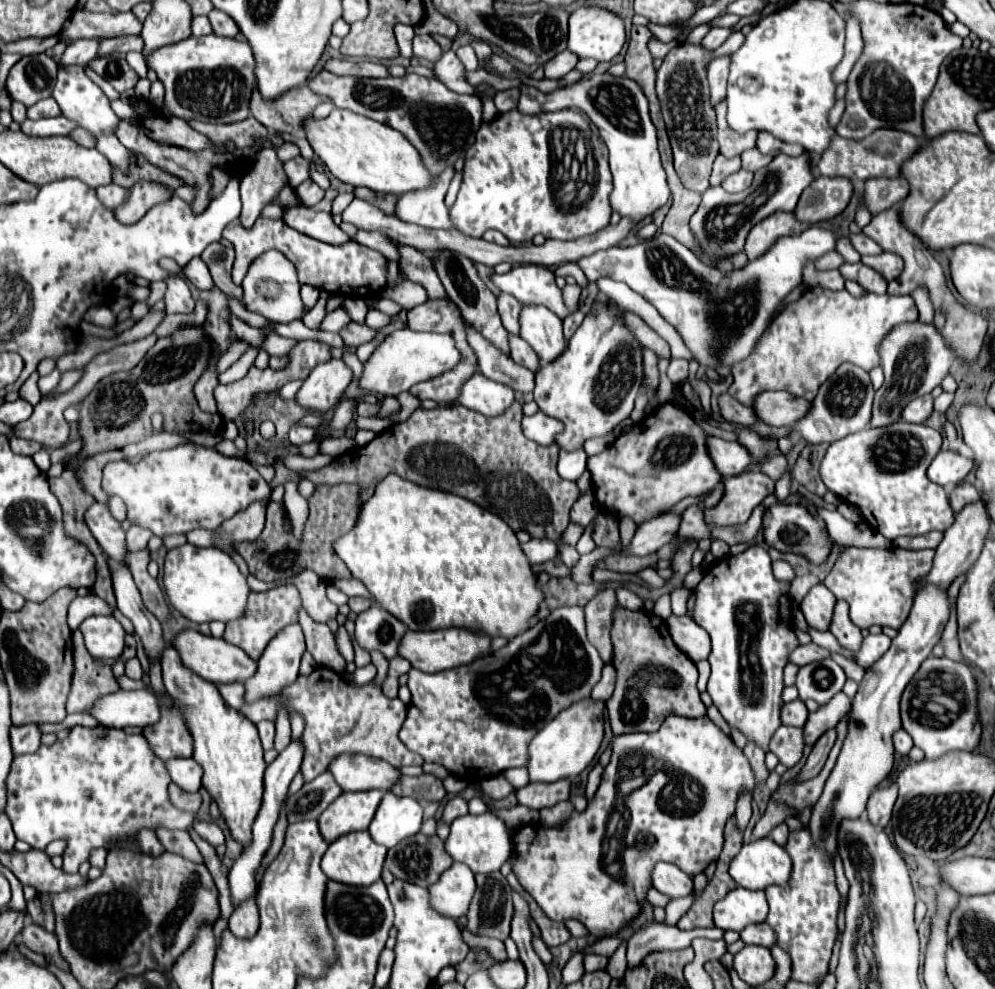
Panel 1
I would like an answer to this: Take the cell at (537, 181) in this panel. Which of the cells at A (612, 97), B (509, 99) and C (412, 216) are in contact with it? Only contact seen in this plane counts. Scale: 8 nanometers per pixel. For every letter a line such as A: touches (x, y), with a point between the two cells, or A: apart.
A: touches (598, 133)
B: touches (506, 111)
C: touches (450, 218)

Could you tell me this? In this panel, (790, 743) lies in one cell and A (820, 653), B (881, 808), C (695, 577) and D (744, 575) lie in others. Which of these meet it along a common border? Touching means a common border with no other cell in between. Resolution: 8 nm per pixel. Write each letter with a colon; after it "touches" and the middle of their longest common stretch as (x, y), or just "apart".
A: apart
B: apart
C: apart
D: touches (771, 737)

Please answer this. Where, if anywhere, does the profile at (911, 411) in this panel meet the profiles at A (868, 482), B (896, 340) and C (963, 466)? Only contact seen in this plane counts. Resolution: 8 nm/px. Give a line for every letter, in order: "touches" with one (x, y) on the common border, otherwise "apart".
A: touches (912, 422)
B: touches (910, 402)
C: apart

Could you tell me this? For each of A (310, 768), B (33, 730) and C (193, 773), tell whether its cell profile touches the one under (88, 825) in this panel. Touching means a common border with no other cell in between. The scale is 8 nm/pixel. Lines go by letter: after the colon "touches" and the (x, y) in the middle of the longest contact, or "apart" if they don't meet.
A: apart
B: touches (27, 753)
C: touches (167, 769)

